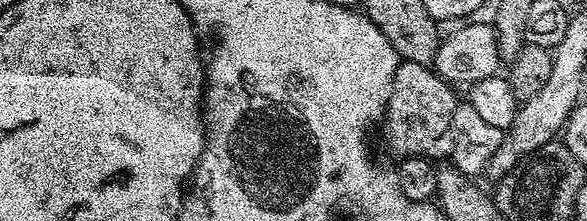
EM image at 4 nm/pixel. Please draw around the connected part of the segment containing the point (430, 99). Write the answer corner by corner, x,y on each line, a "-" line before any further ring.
407,59
399,63
390,84
386,115
380,124
382,140
392,155
397,158
425,156
427,160
442,162
453,153
454,115
460,103
453,90
452,84
437,75
433,67

